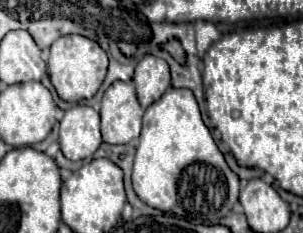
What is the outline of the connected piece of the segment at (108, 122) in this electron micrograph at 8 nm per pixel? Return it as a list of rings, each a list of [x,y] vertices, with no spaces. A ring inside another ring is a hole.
[[[115,81],[101,101],[101,135],[105,143],[125,145],[139,139],[143,109],[135,97],[135,85]]]

